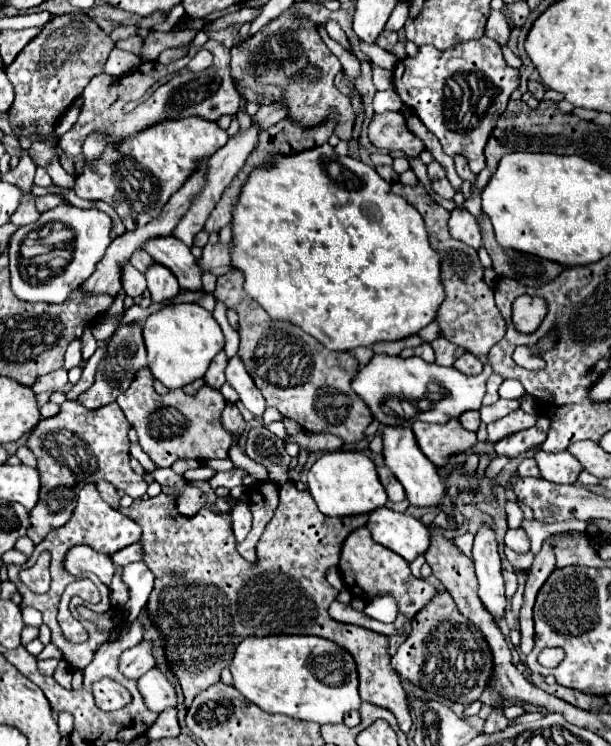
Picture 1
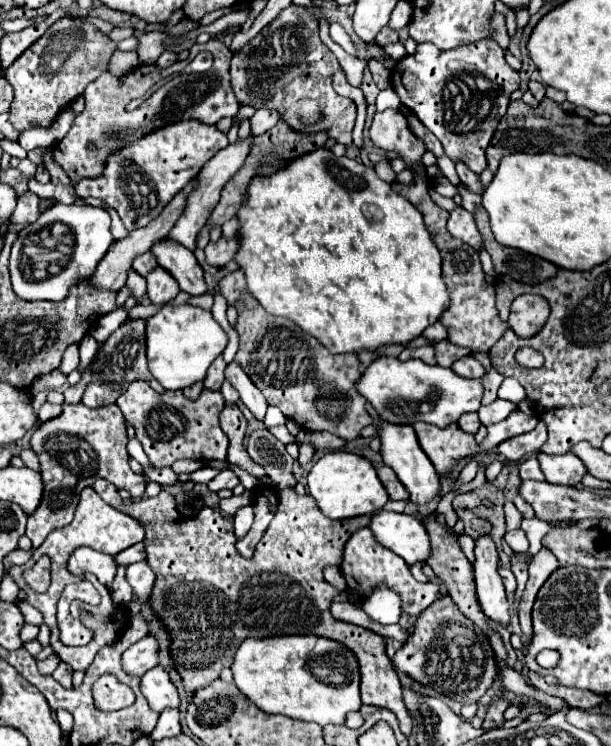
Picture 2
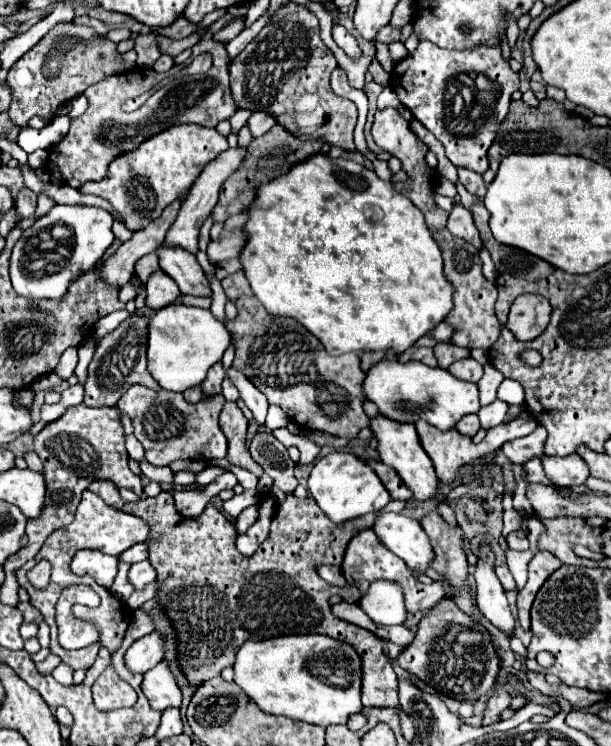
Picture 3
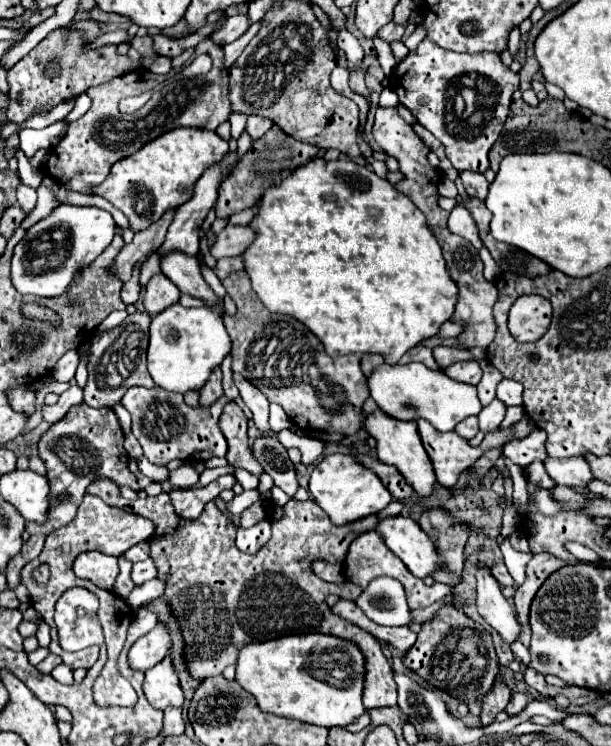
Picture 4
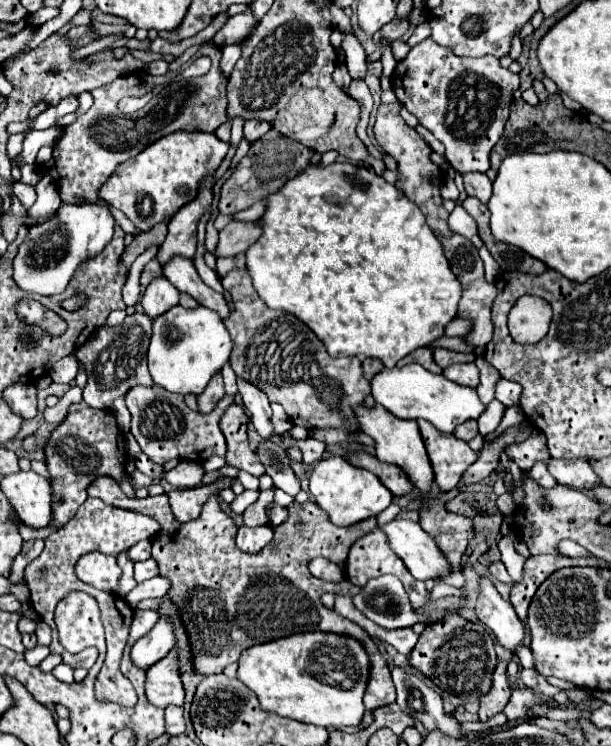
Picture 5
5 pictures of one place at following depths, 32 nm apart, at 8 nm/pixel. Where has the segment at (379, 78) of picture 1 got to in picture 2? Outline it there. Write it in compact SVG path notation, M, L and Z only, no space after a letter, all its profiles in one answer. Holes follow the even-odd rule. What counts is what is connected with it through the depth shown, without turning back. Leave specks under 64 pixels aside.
M374 60L368 62L368 68L370 68L370 72L372 72L372 76L374 76L374 82L376 82L376 86L378 86L380 90L390 88L390 70L386 70L382 64L378 64L378 62L374 62Z

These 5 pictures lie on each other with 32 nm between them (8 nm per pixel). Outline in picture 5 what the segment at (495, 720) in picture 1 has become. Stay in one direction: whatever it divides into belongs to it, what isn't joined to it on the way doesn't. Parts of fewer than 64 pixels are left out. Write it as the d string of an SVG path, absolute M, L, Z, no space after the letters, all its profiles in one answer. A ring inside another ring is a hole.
M500 662L494 672L494 684L484 698L480 698L480 722L488 722L494 714L502 712L510 700L510 684L506 680L506 662Z

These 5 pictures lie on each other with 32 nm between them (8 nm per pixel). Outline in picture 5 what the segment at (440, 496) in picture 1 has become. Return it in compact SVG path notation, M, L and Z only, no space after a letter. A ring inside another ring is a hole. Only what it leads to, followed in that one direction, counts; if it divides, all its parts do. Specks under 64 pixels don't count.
M362 404L360 408L356 406L354 410L356 410L356 416L360 420L360 430L364 434L372 436L374 442L376 442L376 456L382 462L396 464L398 468L402 468L402 472L408 476L408 480L414 484L414 488L420 494L428 494L430 492L430 486L434 484L434 470L430 466L430 460L428 460L424 442L420 438L416 420L400 420L400 418L392 416L390 412L386 412L380 404L376 404L374 408L366 408Z

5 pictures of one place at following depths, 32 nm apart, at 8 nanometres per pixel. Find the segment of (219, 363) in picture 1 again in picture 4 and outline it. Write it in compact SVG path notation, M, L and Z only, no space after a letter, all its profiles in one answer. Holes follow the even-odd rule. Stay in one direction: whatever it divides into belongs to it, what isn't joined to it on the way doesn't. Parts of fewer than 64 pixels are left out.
M214 368L212 376L204 384L204 388L200 390L200 404L202 406L210 406L220 396L222 396L222 370Z

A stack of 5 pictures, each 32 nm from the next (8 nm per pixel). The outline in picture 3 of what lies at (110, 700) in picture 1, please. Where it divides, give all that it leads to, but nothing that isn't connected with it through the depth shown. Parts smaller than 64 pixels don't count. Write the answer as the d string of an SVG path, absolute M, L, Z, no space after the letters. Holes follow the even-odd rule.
M104 672L98 682L94 682L92 694L94 704L100 710L116 710L136 702L136 692L132 692L132 686L120 680L116 672Z

